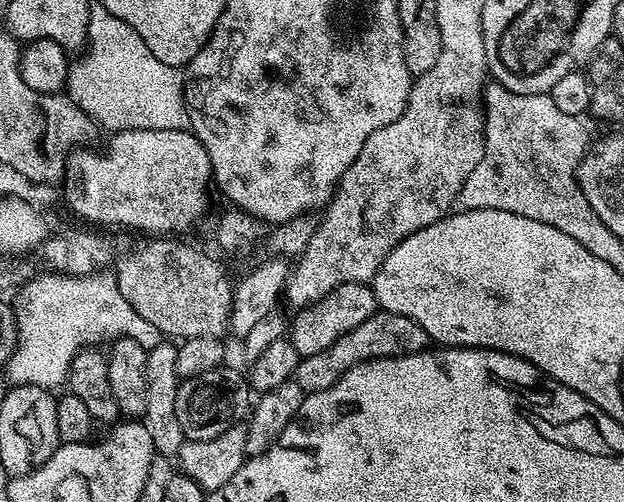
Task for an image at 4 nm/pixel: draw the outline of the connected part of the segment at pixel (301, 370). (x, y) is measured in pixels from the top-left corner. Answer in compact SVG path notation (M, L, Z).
M379 310L372 314L372 318L360 322L356 330L348 330L344 338L336 338L336 342L332 342L328 350L320 350L320 354L301 357L292 379L300 386L300 390L304 390L307 394L328 390L328 386L332 386L345 372L352 370L352 366L369 360L424 352L431 347L431 344L431 338L424 330L424 326L412 322L412 318L404 314L392 314Z

